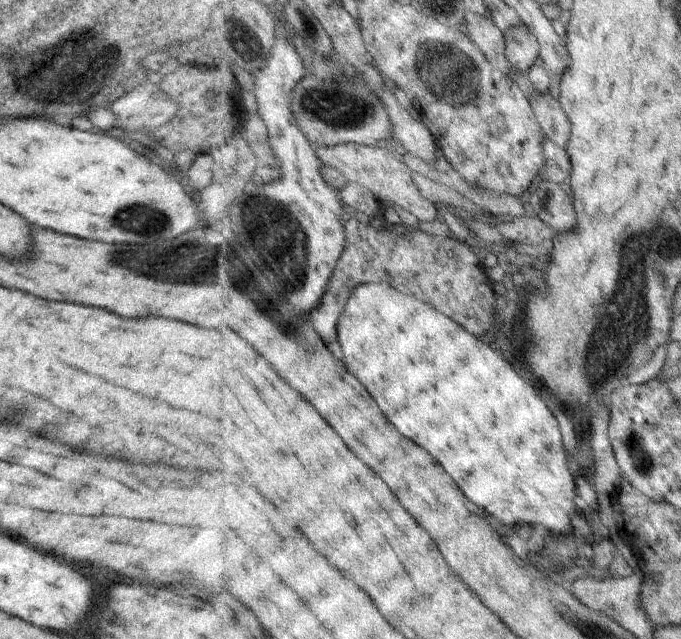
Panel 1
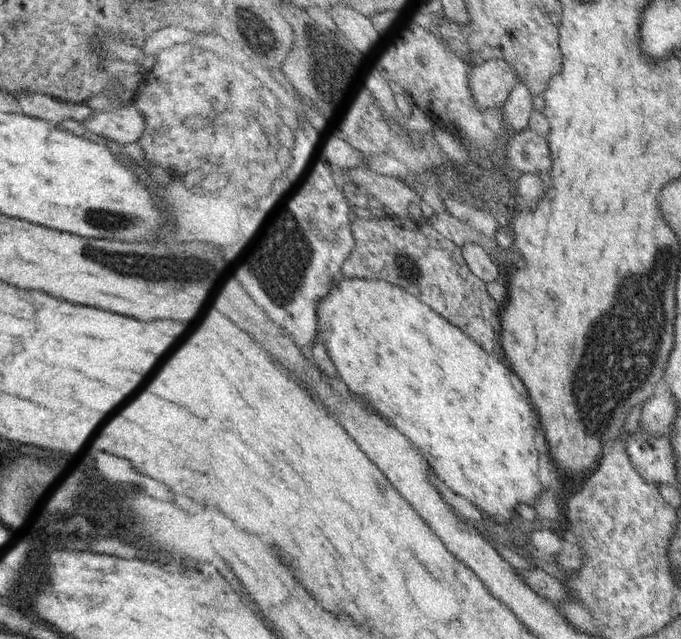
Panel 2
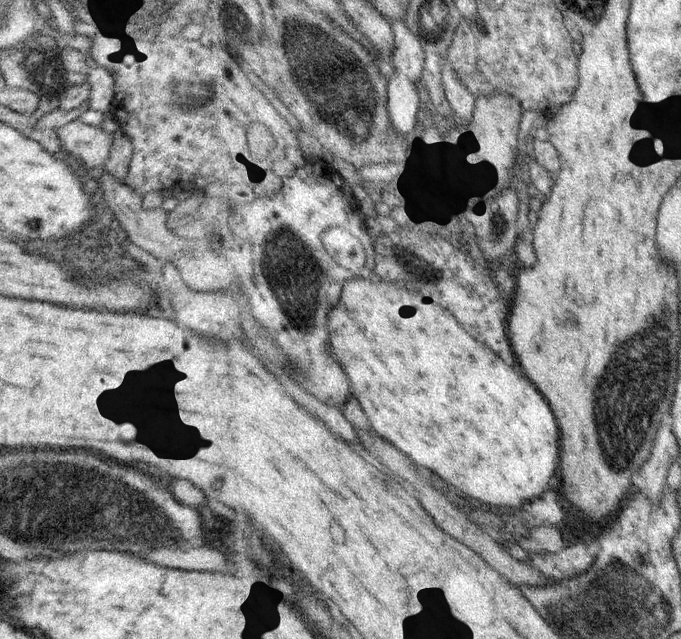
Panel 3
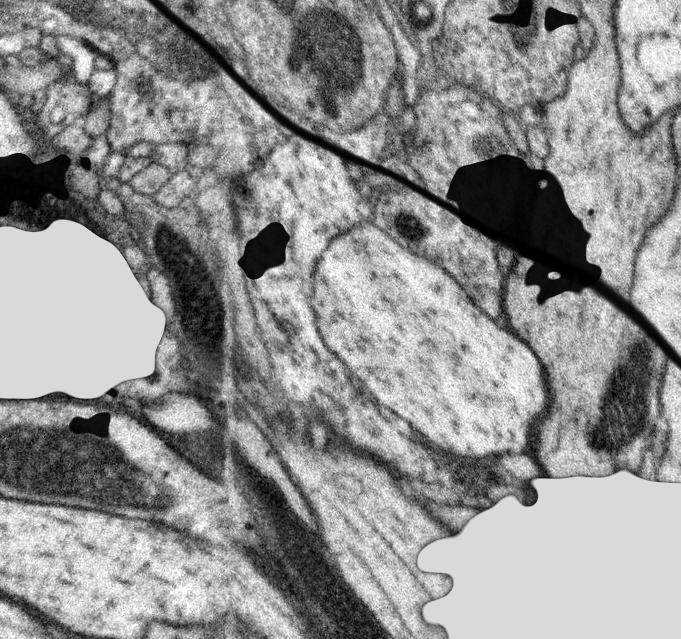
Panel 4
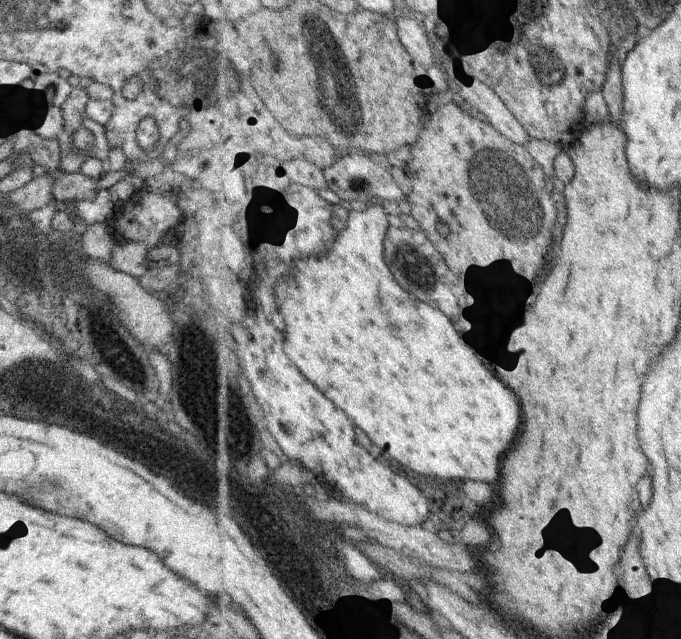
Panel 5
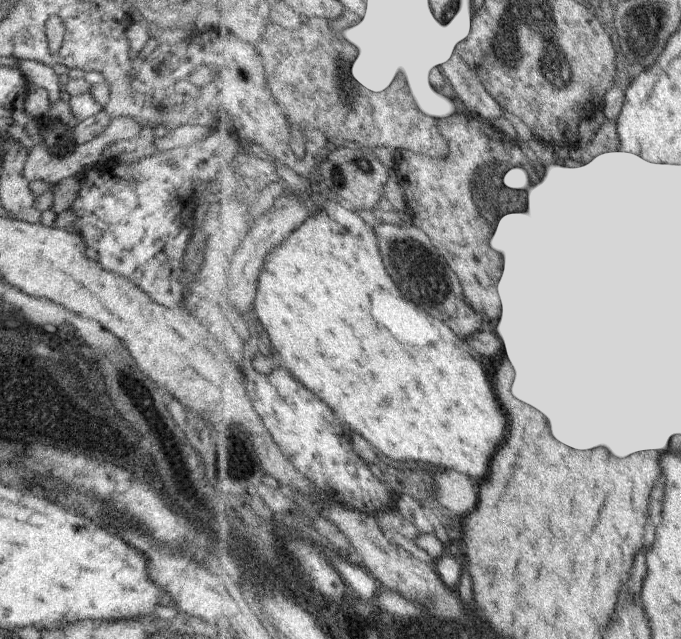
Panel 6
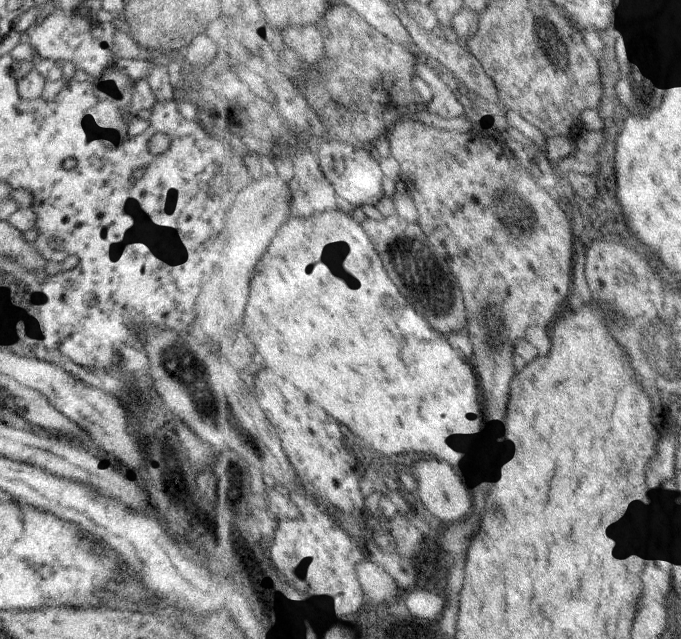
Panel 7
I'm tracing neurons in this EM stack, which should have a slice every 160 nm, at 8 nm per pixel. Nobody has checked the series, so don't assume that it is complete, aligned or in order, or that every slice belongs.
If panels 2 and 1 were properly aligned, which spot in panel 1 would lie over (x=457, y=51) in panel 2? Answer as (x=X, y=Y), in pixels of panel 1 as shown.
(x=474, y=64)

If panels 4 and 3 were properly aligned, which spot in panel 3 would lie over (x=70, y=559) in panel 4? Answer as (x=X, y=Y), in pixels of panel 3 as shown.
(x=84, y=600)

